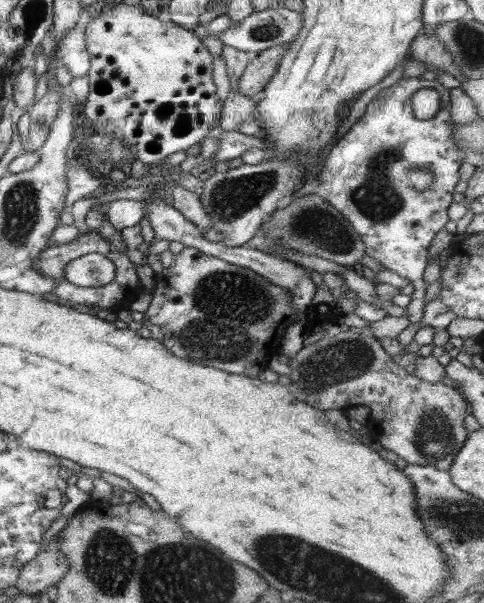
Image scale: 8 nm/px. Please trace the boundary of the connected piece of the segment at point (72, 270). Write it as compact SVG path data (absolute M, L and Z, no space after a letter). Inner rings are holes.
M89 253L68 263L64 272L65 279L77 287L104 289L114 282L116 266L110 258L102 254Z

